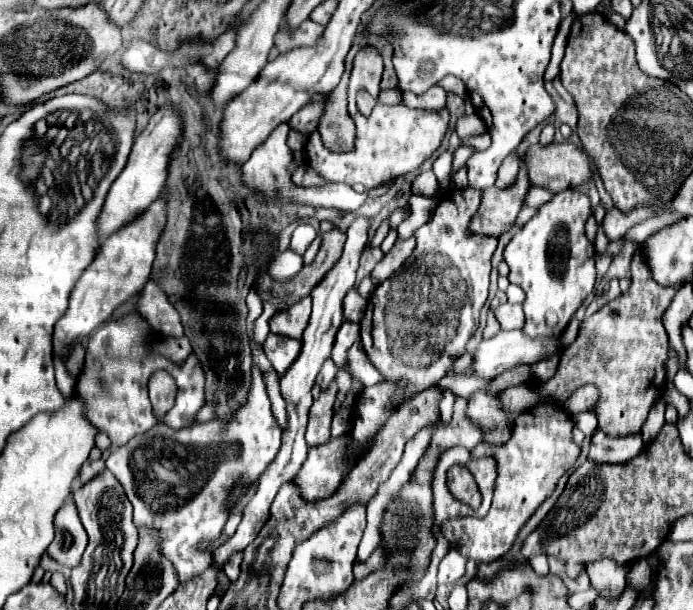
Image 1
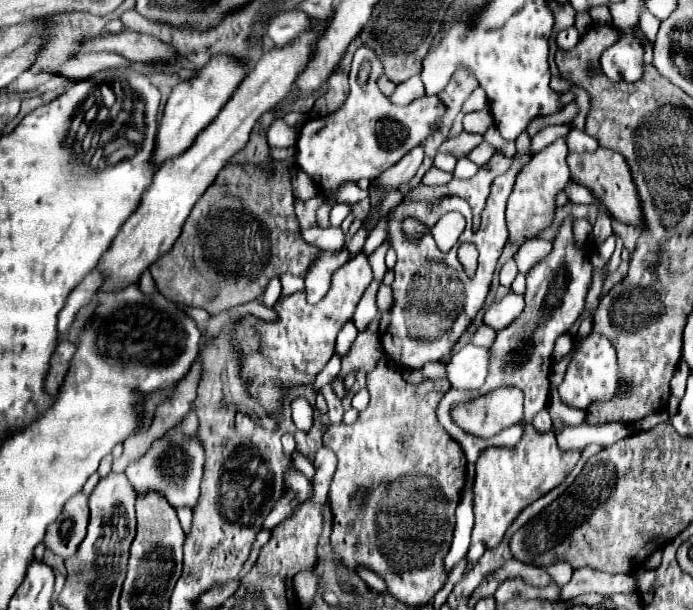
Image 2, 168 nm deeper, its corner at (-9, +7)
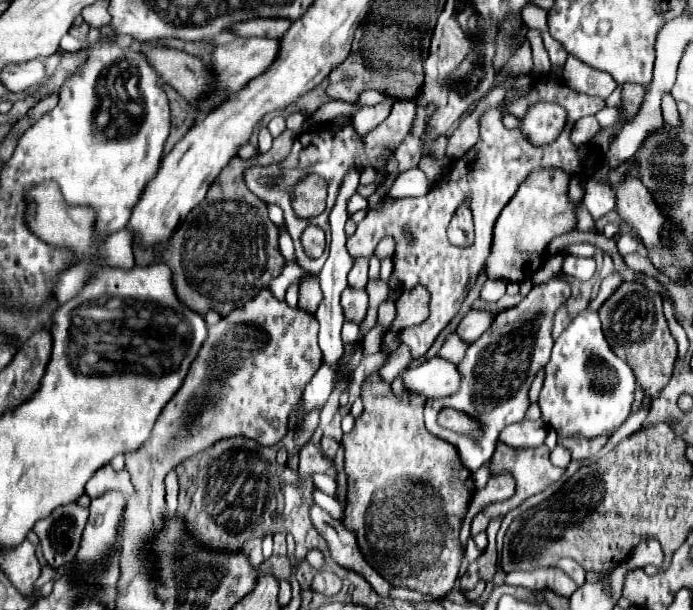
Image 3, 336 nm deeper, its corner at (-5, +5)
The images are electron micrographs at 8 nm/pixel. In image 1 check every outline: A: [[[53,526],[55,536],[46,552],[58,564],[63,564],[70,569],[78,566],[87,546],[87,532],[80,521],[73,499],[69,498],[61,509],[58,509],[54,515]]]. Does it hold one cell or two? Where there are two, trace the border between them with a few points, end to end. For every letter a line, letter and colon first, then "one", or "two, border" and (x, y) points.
A: one

